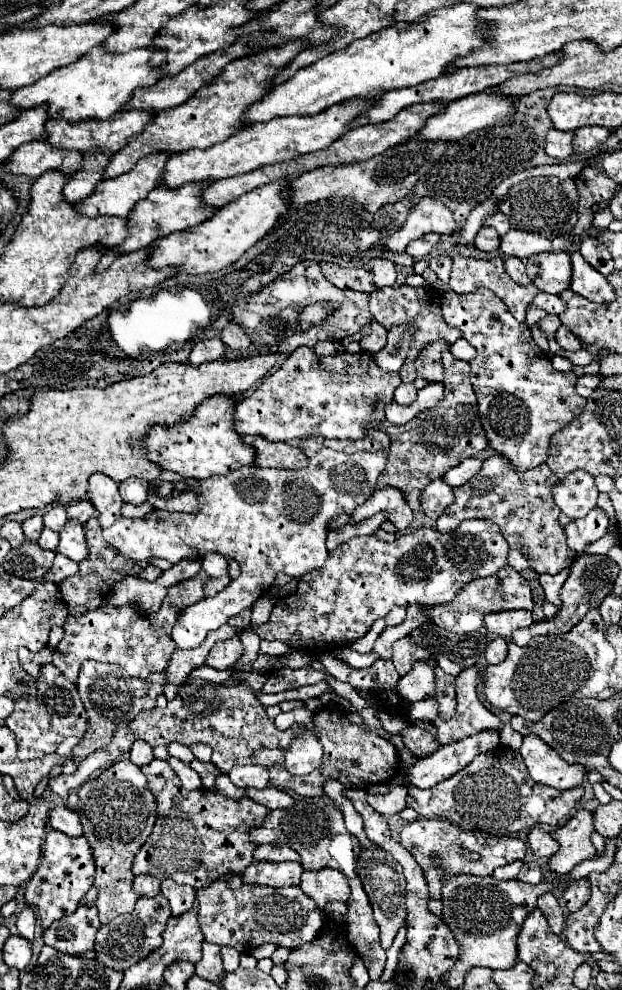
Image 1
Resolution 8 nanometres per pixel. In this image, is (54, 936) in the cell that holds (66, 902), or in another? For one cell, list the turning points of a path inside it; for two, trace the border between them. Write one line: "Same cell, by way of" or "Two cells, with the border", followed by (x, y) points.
Two cells, with the border (45, 931), (55, 921), (73, 914), (78, 909), (79, 903), (85, 897), (86, 892), (93, 887)

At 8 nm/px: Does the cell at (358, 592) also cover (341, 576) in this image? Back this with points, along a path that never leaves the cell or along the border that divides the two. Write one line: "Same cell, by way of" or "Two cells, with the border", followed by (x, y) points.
Same cell, by way of (349, 585)

